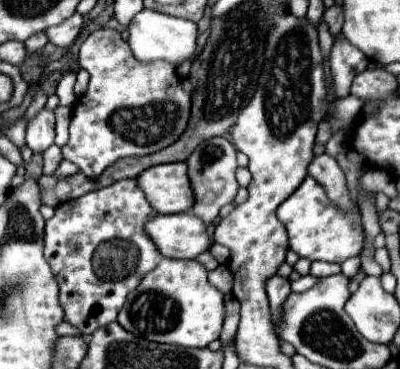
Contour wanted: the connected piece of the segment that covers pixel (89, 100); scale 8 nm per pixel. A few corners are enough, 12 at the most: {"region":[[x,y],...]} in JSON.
{"region":[[94,30],[62,156],[98,178],[184,134],[192,96],[168,62]]}

